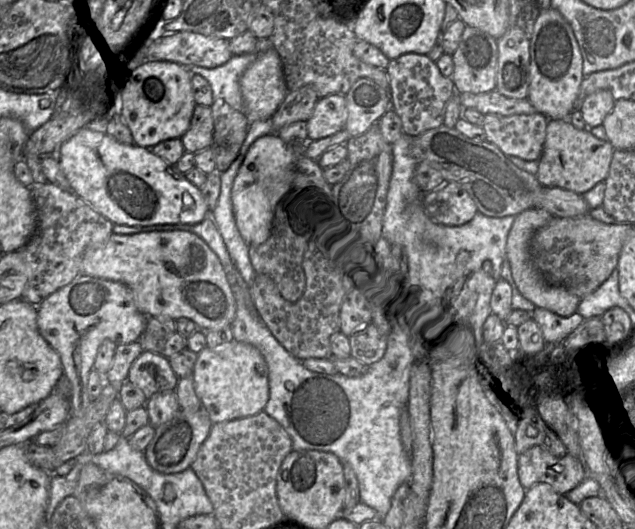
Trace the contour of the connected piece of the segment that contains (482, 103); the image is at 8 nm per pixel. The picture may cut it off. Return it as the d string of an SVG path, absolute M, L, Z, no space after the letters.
M496 90L480 94L461 93L458 96L463 108L475 109L483 115L511 116L536 113L528 99L508 98Z

